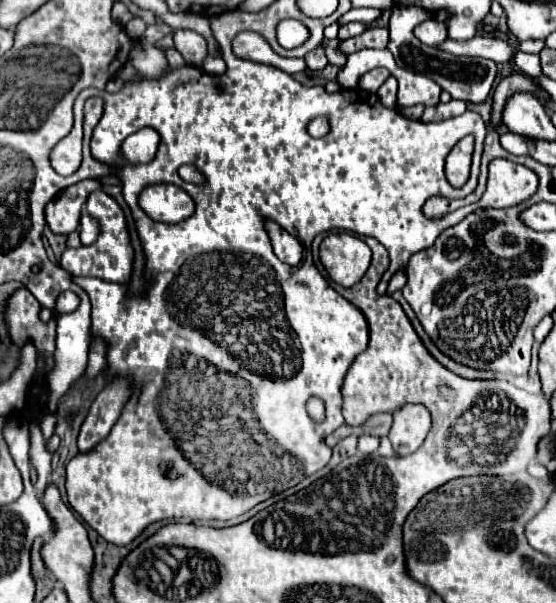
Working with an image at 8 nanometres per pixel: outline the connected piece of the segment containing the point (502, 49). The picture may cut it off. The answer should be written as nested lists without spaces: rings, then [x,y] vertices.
[[[476,35],[476,39],[472,41],[446,39],[438,45],[438,51],[446,51],[458,57],[482,57],[492,59],[494,63],[506,63],[514,53],[514,43],[504,41],[498,35]]]

